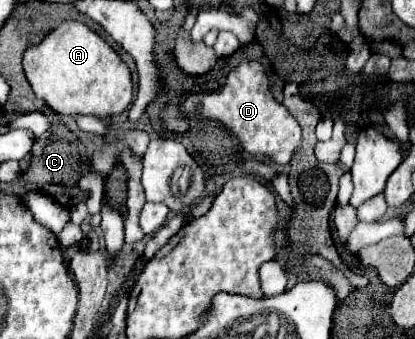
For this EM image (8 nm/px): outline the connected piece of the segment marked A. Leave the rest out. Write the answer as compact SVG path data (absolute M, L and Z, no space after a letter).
M65 19L39 45L31 45L23 55L23 69L33 93L61 115L119 115L131 103L133 85L127 65L107 41L81 21Z

